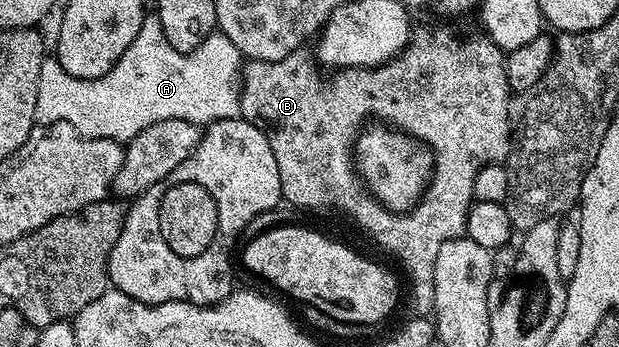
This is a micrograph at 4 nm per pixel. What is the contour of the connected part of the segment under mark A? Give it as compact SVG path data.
M147 16L136 39L125 49L114 68L101 78L103 82L79 79L70 75L55 56L44 57L37 88L36 123L40 126L54 122L73 124L73 128L77 128L84 138L90 138L92 134L111 134L109 140L126 144L137 136L137 132L149 128L149 124L157 124L157 120L189 120L210 124L217 120L240 117L241 55L237 44L233 44L229 36L218 32L211 34L193 52L183 54L167 43L159 17Z

